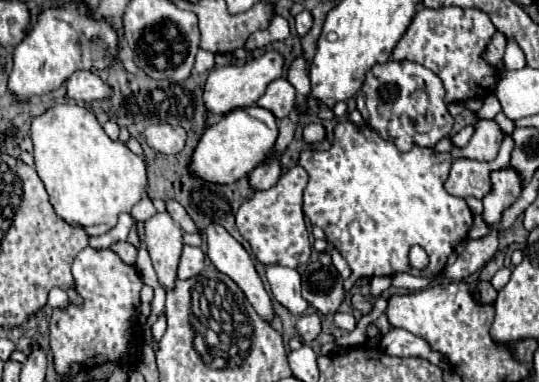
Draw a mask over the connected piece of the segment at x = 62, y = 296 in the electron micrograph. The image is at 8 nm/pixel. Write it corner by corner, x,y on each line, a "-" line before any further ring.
59,287
51,289
51,293
49,293
49,307
65,309
67,303
69,303
69,297
67,297
67,293
63,289
59,289

